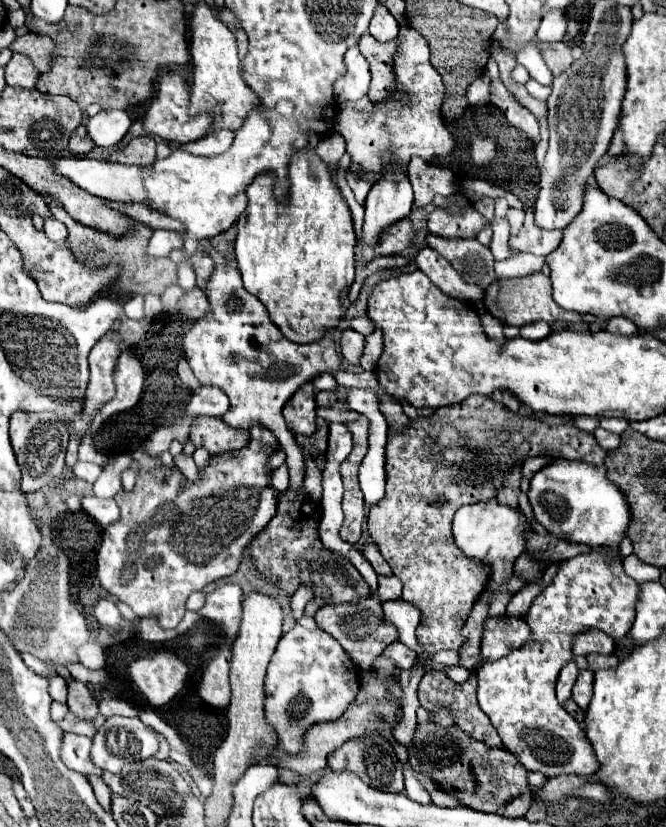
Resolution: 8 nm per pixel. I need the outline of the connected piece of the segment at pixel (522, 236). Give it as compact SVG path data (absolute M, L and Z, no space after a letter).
M526 214L524 226L518 234L510 236L508 244L510 248L517 252L527 252L530 254L540 254L540 256L548 256L552 250L558 248L562 240L562 232L556 230L542 230L534 224L534 216Z

